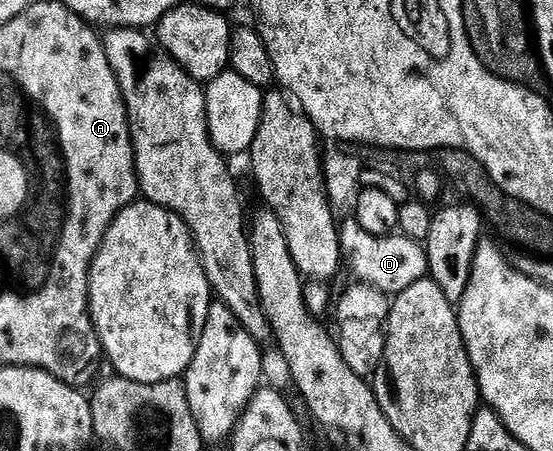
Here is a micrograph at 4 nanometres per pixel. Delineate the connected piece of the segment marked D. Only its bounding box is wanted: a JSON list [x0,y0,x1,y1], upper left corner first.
[342,231,428,297]

